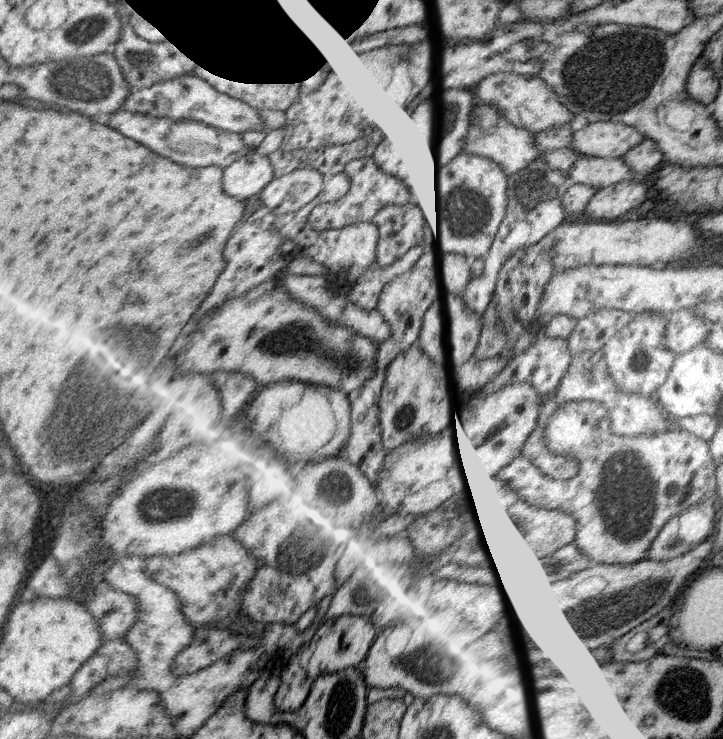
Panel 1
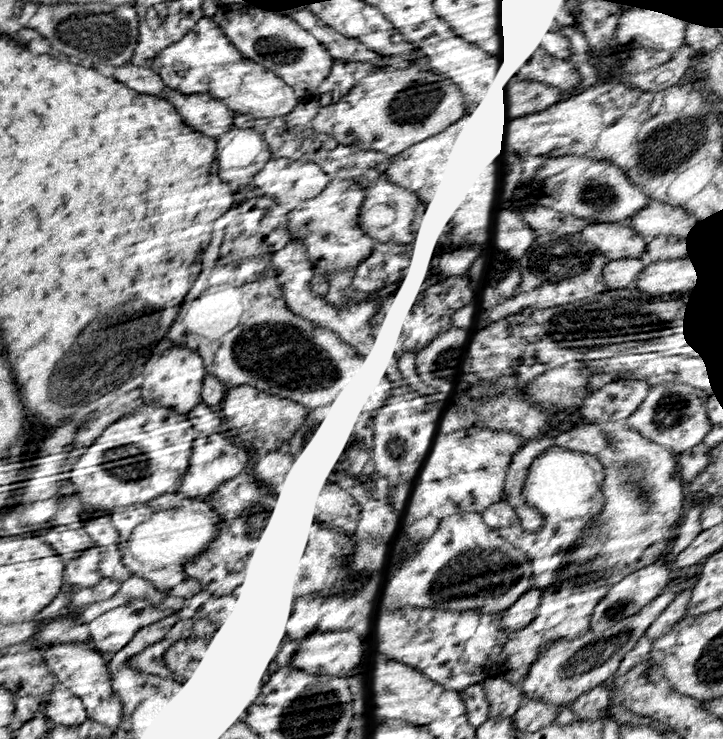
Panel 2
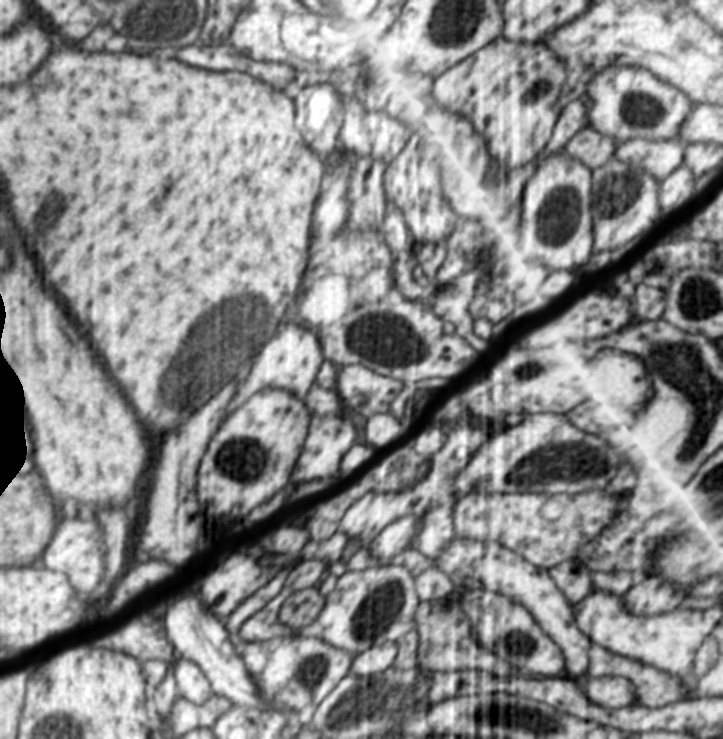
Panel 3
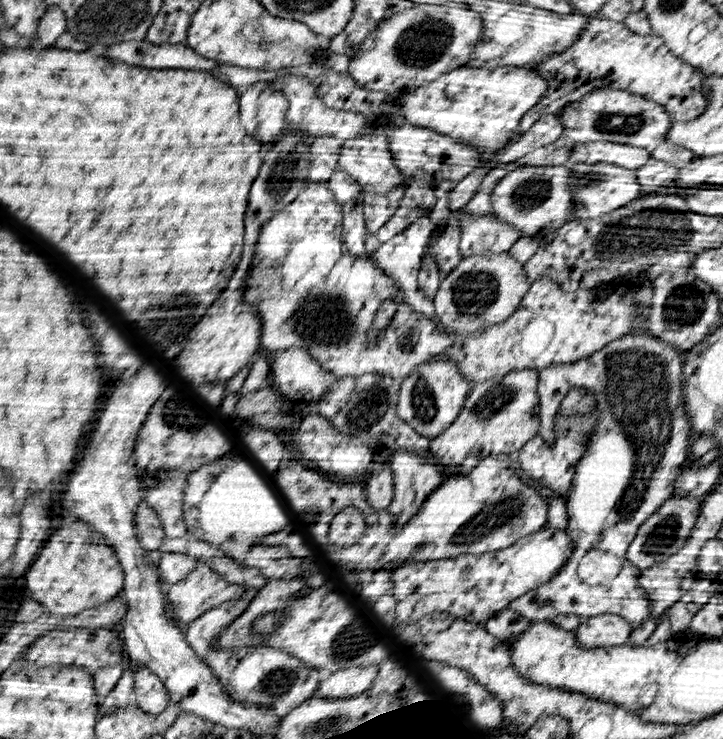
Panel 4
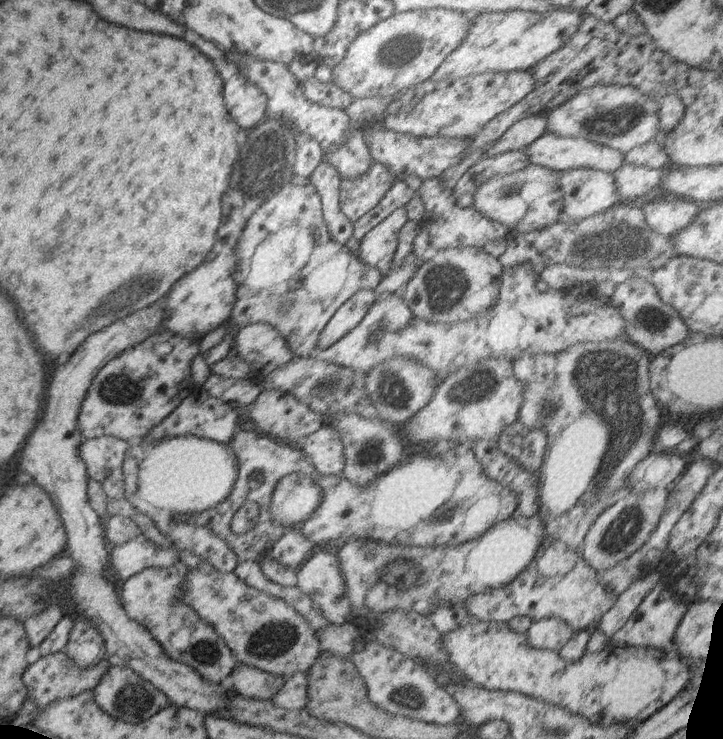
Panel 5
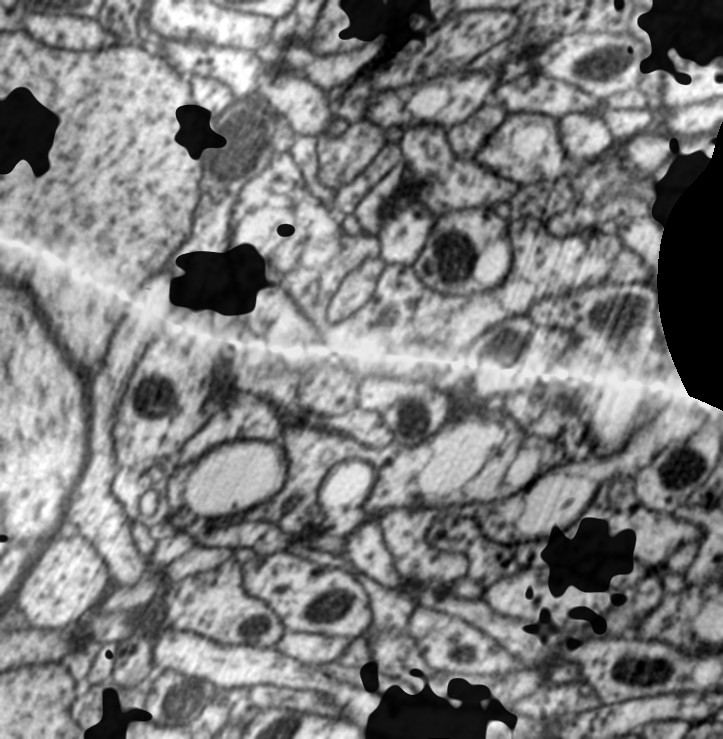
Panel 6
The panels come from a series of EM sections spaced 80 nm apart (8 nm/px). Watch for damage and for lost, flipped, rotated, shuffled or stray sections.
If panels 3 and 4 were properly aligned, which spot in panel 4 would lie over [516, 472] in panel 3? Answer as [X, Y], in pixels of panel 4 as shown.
[462, 531]

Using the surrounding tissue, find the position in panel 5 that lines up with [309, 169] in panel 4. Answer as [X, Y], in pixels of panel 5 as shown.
[286, 166]

